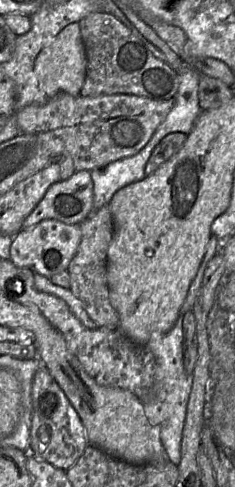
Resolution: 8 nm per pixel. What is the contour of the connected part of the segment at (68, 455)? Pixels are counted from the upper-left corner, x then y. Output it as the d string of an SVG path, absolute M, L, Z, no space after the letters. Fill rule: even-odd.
M43 365L33 378L32 405L30 454L67 471L83 454L89 442L77 411Z

